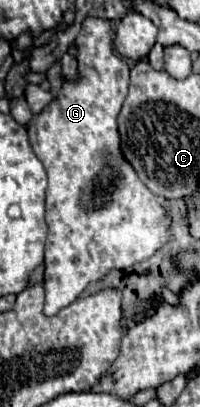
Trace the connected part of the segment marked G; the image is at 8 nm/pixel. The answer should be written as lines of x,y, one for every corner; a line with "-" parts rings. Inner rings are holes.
87,17
81,25
81,31
75,39
75,49
77,49
77,69
79,69
79,75
77,75
77,81
69,81
65,79
63,81
63,87
59,91
59,95
55,99
51,99
41,113
33,115
31,121
27,123
27,133
29,133
29,141
31,141
31,147
37,155
37,159
43,163
45,171
47,171
47,177
49,177
49,187
47,187
47,227
49,227
49,233
47,233
47,247
45,247
45,273
43,273
43,287
45,287
45,315
57,315
57,311
61,311
63,307
67,307
69,303
73,303
79,293
83,293
91,283
99,281
107,271
111,269
127,269
129,265
133,263
139,263
147,257
151,257
167,239
169,239
169,219
165,217
165,211
163,207
157,203
157,197
141,183
141,179
137,177
135,169
131,167
131,163
123,157
123,151
121,151
121,137
119,137
119,123
117,123
117,117
119,117
119,111
121,111
121,105
127,97
127,91
129,91
129,65
123,57
119,57
115,51
113,51
113,27
111,27
111,21
109,19
97,19
97,17

